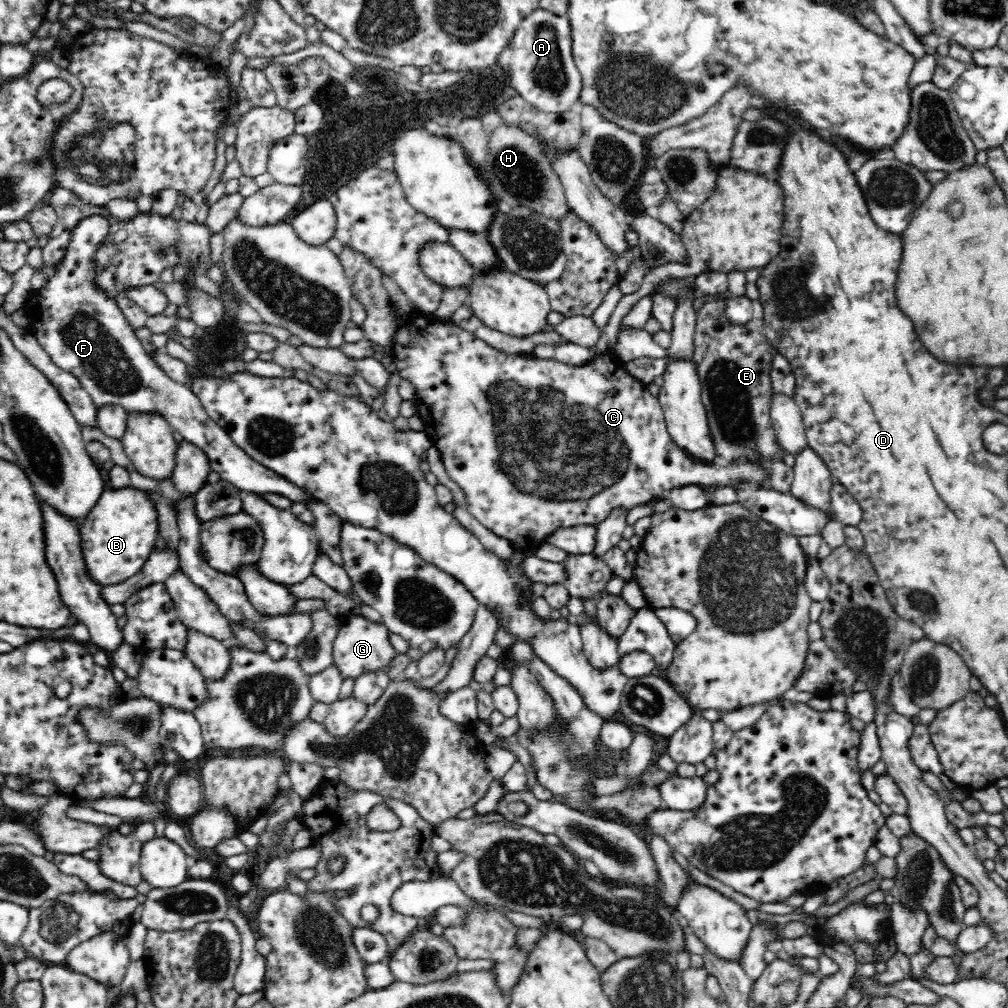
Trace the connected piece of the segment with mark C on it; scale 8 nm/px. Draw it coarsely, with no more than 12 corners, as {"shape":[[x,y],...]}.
{"shape":[[416,311],[400,376],[467,511],[516,551],[687,485],[614,349],[505,354]]}

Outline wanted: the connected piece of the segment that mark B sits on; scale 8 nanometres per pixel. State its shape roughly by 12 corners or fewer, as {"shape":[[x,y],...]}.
{"shape":[[146,490],[104,491],[80,524],[90,578],[134,576],[158,535]]}

